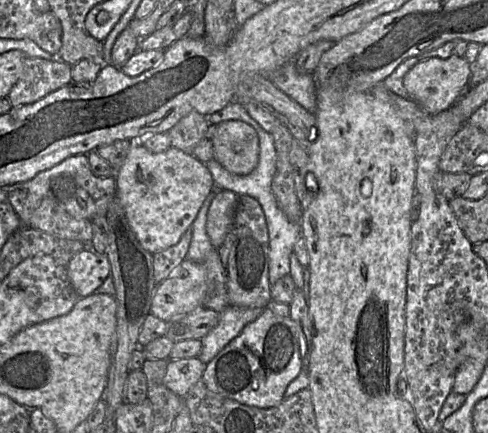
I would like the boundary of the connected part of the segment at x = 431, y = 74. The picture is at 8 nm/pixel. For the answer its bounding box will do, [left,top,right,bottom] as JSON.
[404,56,472,115]

